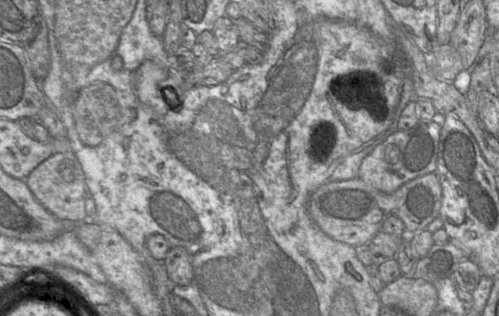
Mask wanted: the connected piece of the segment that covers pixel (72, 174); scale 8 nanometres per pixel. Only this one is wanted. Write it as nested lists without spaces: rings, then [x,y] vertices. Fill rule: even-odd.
[[[72,151],[56,153],[41,162],[25,179],[36,200],[63,223],[79,223],[87,219],[87,188],[81,164]]]

